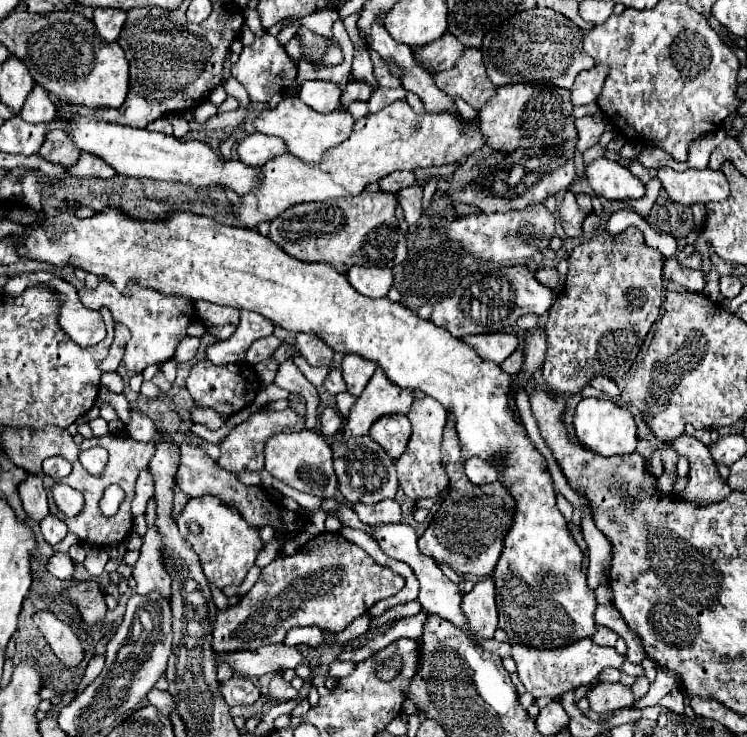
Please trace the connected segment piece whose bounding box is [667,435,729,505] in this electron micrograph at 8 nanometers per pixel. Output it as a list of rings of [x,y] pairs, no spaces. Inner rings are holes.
[[[681,435],[679,439],[667,443],[677,449],[679,455],[689,459],[689,483],[681,491],[681,499],[691,501],[695,505],[701,503],[717,503],[729,495],[727,481],[719,475],[715,461],[711,459],[709,447],[703,445],[699,439]]]

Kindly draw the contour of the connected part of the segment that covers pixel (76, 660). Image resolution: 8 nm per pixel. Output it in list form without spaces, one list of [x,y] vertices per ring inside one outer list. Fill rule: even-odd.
[[[37,611],[33,621],[43,633],[51,651],[57,653],[67,669],[75,669],[83,661],[85,649],[69,625],[59,621],[51,611]]]

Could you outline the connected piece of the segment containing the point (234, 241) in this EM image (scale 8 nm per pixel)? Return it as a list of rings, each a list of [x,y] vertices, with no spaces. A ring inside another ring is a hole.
[[[105,207],[103,211],[95,213],[93,217],[89,219],[77,219],[75,215],[71,213],[57,213],[53,219],[45,219],[39,227],[31,229],[27,227],[25,233],[21,235],[13,235],[11,237],[13,243],[15,243],[15,249],[17,249],[17,255],[23,257],[23,259],[33,259],[33,261],[45,261],[45,263],[53,263],[57,267],[65,267],[65,265],[71,265],[73,269],[83,269],[85,273],[93,273],[97,275],[99,279],[107,279],[109,283],[113,283],[117,287],[117,291],[121,291],[121,295],[129,295],[129,283],[137,283],[139,287],[153,287],[155,291],[161,291],[165,295],[177,295],[177,297],[185,297],[185,299],[191,299],[191,301],[209,301],[209,303],[217,303],[217,305],[229,305],[229,307],[237,307],[237,309],[247,309],[247,311],[253,311],[253,313],[259,313],[263,315],[265,319],[269,319],[271,323],[275,325],[281,325],[283,329],[287,331],[295,331],[295,333],[309,333],[309,335],[317,335],[321,337],[333,351],[337,353],[357,353],[369,361],[375,361],[383,373],[387,375],[387,379],[391,379],[391,383],[395,383],[397,387],[409,387],[409,389],[415,389],[415,391],[421,391],[433,399],[437,399],[447,411],[451,411],[455,415],[455,431],[457,431],[457,437],[459,437],[459,443],[461,443],[461,455],[463,459],[469,459],[469,457],[481,457],[485,461],[499,461],[503,465],[503,471],[501,471],[501,483],[503,487],[507,487],[509,495],[513,495],[515,499],[515,515],[513,515],[513,525],[511,529],[507,531],[505,539],[503,539],[503,551],[501,551],[501,559],[497,561],[497,569],[493,571],[493,581],[495,581],[495,587],[497,587],[497,613],[499,613],[499,629],[503,629],[507,635],[509,635],[509,643],[519,643],[519,645],[529,645],[529,647],[565,647],[565,645],[571,645],[573,641],[577,639],[583,639],[583,637],[591,637],[595,631],[597,631],[597,625],[595,625],[595,619],[593,619],[593,613],[595,613],[595,607],[597,607],[597,601],[595,601],[595,593],[587,587],[587,577],[581,569],[581,563],[583,563],[583,553],[579,549],[579,545],[573,541],[573,537],[569,535],[569,529],[567,529],[567,523],[561,515],[561,511],[557,509],[555,505],[555,489],[553,489],[553,479],[547,471],[547,461],[545,457],[535,449],[535,445],[531,443],[531,439],[527,437],[527,431],[525,427],[521,425],[521,419],[519,419],[519,413],[513,411],[511,403],[509,403],[509,391],[511,391],[511,383],[515,381],[513,375],[507,375],[501,371],[499,365],[495,363],[489,363],[489,361],[483,361],[479,359],[479,355],[473,351],[473,347],[469,347],[467,343],[463,343],[461,339],[449,335],[449,331],[445,331],[443,327],[437,327],[435,323],[431,323],[429,319],[421,319],[417,313],[413,313],[411,309],[403,307],[401,303],[393,303],[389,301],[387,297],[385,299],[371,299],[371,297],[363,297],[361,293],[357,293],[353,289],[353,285],[347,281],[345,275],[337,273],[333,267],[325,265],[325,263],[305,263],[305,261],[297,261],[293,259],[291,255],[287,255],[277,243],[273,243],[267,235],[261,235],[259,231],[255,229],[243,229],[243,227],[233,227],[233,225],[227,225],[227,223],[221,223],[217,219],[211,219],[211,217],[203,217],[203,215],[195,215],[195,213],[189,213],[189,211],[173,211],[171,215],[163,217],[163,219],[135,219],[127,213],[123,213],[119,207]]]

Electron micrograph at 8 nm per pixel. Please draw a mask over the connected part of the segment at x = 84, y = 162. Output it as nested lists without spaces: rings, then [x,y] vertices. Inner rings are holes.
[[[81,153],[77,163],[71,165],[67,169],[67,173],[71,177],[77,177],[77,179],[87,179],[87,177],[101,177],[101,179],[109,179],[115,175],[113,167],[109,167],[107,163],[103,163],[101,159],[97,159],[95,155],[89,155],[89,153]]]

